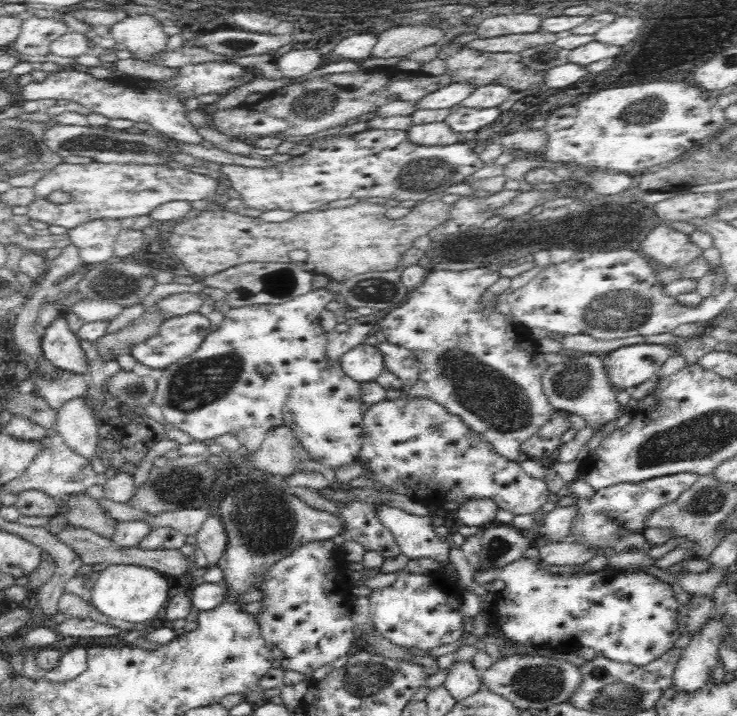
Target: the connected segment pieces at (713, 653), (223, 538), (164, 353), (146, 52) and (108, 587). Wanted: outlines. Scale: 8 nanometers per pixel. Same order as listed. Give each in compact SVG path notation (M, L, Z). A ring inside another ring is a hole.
M708 618L702 628L692 635L674 670L672 685L678 692L696 692L711 680L712 672L721 661L718 655L721 630L719 618Z
M208 516L207 522L191 540L208 559L208 567L217 566L228 545L228 536L220 517Z
M198 311L177 317L171 316L166 322L160 324L158 334L154 334L153 338L148 338L145 342L140 342L138 345L132 346L130 353L137 362L148 366L148 368L165 369L166 366L178 362L180 358L196 353L212 329L208 317L200 314Z
M148 14L126 15L121 21L115 22L108 27L108 35L116 40L115 49L120 51L128 50L132 53L132 58L154 63L154 61L149 60L153 55L162 55L162 53L168 51L166 45L169 36L164 33L162 27L157 19Z
M110 565L99 572L90 586L93 607L108 618L126 622L146 622L153 619L168 603L169 584L160 573L135 565Z

